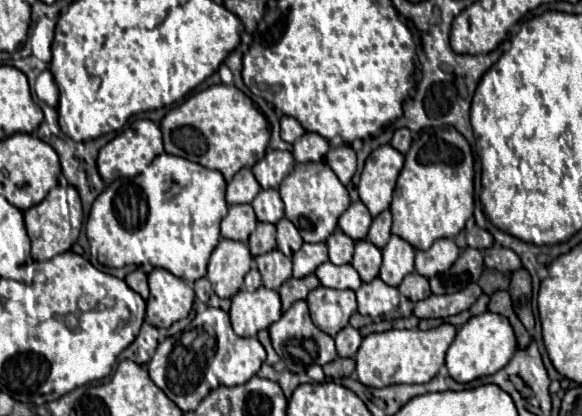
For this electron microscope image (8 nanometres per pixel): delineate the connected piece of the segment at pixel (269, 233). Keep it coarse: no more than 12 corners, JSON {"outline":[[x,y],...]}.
{"outline":[[258,223],[250,235],[252,255],[276,247],[276,227]]}

